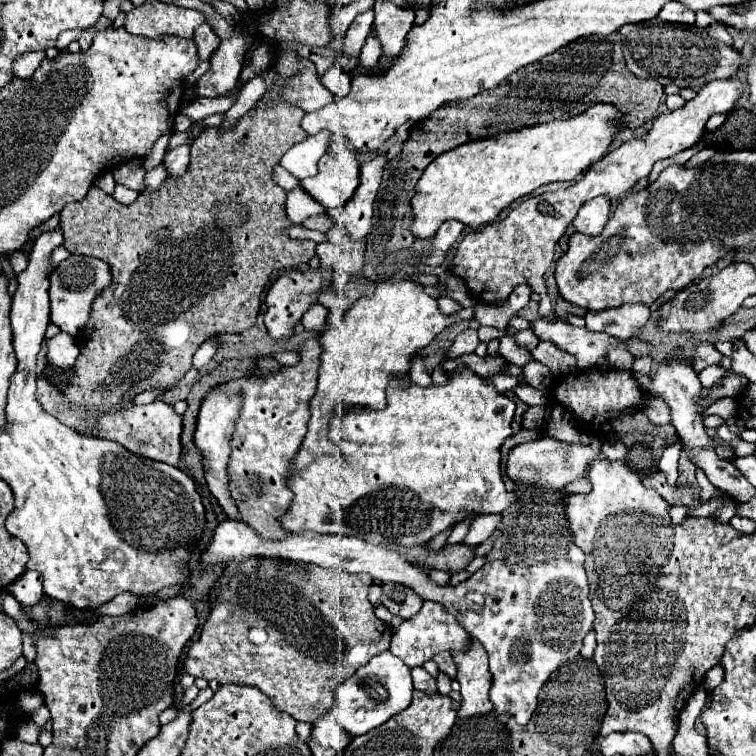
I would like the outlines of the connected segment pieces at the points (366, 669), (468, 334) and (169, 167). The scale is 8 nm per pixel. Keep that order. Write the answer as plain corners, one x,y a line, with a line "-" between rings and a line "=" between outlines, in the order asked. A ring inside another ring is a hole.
382,651
374,655
364,667
356,671
356,675
346,679
336,689
336,701
334,701
332,711
338,717
338,721
344,725
344,729
352,737
356,737
382,725
392,715
404,711
412,703
412,691
414,687
412,687
408,665
396,655
392,655
390,651
=
466,329
466,331
462,331
456,339
454,339
454,343
452,343
452,347
448,349
448,353
446,353
446,357
448,359
456,359
456,357
460,357
460,355
464,355
464,353
474,353
474,349
478,347
478,335
476,335
476,329
=
190,143
176,147
176,149
168,149
168,153
162,161
162,165
168,171
168,179
184,175
184,171
188,169
188,161
190,161

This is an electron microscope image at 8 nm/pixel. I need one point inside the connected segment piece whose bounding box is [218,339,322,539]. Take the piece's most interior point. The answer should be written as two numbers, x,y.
273,420

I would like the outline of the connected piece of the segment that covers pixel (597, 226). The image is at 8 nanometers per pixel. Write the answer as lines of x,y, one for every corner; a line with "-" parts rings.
600,195
600,197
588,201
580,209
578,217
574,219
576,231
586,233
586,235
598,235
602,231
602,227
606,225
606,221
608,221
608,211
610,211
608,195

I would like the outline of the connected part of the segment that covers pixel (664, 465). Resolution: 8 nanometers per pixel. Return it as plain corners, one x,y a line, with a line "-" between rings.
680,443
668,447
664,453
662,453
662,459
660,459
660,465
658,469
666,475
668,479
668,485
674,487
676,481
678,481
678,457
680,457

